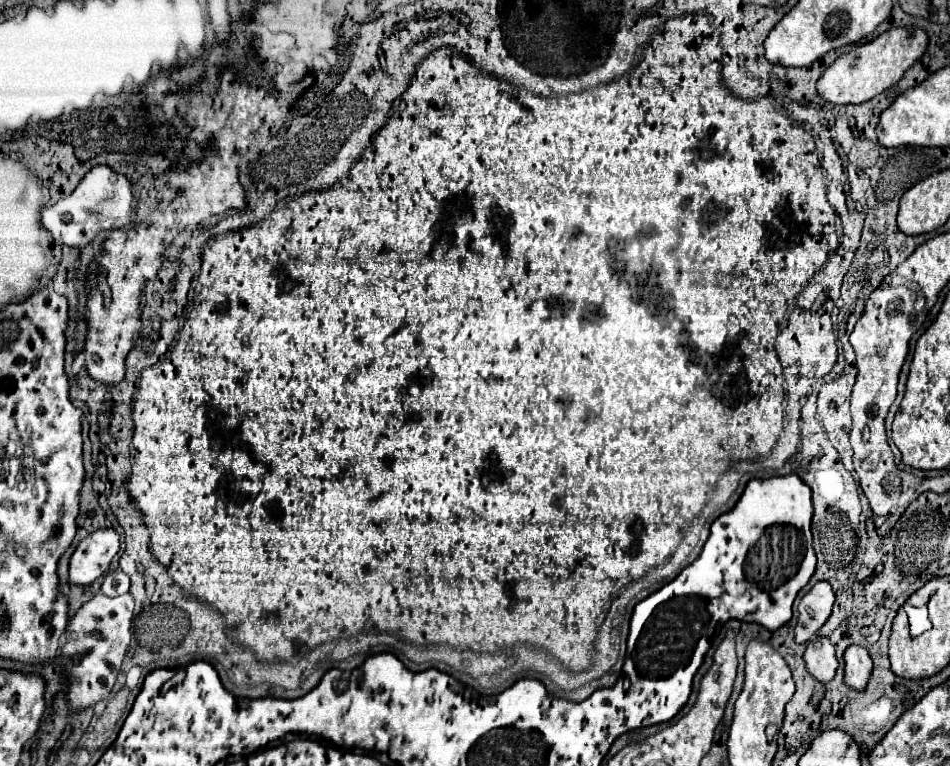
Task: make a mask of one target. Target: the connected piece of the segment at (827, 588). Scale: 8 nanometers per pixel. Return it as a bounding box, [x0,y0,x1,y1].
[796,581,834,643]

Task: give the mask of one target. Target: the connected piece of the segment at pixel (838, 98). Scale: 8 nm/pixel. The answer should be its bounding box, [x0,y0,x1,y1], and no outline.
[818,27,928,103]

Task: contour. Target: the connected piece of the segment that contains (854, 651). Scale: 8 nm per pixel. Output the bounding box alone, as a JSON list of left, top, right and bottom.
[844,645,872,691]

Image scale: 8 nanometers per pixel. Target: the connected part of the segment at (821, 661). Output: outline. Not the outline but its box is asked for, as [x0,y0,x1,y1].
[804,637,838,683]

